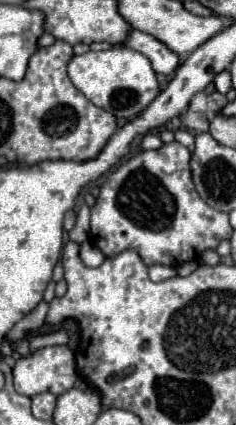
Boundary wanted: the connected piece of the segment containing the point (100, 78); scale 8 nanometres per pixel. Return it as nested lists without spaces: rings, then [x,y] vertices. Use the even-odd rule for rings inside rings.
[[[113,46],[107,52],[87,52],[73,56],[67,64],[67,74],[87,100],[117,118],[137,116],[159,94],[159,82],[155,78],[151,62],[143,54],[125,46]]]

